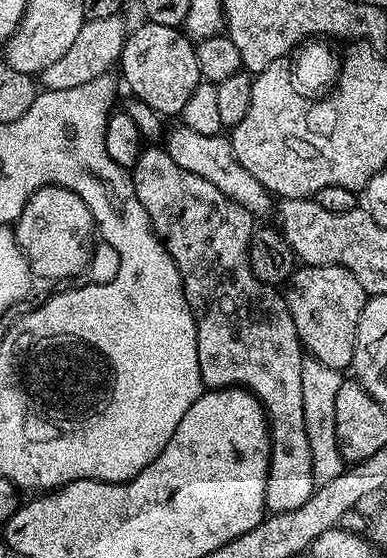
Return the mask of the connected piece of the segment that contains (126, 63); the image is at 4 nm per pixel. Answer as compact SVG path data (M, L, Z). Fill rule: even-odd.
M143 22L129 31L124 38L118 61L122 84L129 88L135 99L146 102L165 118L179 117L190 94L200 85L198 54L195 43L179 27L171 28L161 24ZM124 75L124 80L123 76Z

